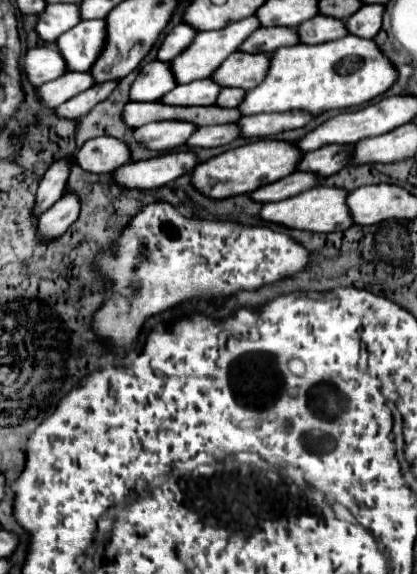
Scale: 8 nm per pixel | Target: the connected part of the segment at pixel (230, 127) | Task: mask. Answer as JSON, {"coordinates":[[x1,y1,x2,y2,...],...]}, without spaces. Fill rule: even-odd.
{"coordinates":[[225,124,225,126,203,126,197,128,185,146,189,148,217,148,233,142,237,138,239,128,235,124]]}

